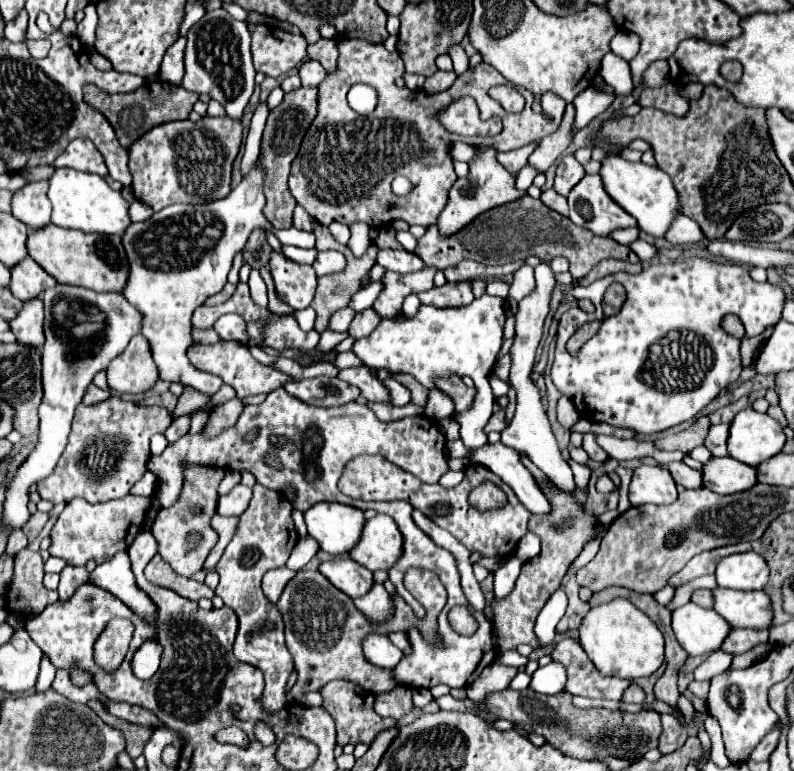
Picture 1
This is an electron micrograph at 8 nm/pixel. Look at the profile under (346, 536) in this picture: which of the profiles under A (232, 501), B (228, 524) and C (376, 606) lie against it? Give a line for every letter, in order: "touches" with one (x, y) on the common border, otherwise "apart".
A: apart
B: apart
C: apart

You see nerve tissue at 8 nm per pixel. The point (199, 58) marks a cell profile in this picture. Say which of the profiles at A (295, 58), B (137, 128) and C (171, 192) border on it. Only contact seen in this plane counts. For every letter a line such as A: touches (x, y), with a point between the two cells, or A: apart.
A: touches (252, 60)
B: touches (188, 89)
C: touches (233, 117)

